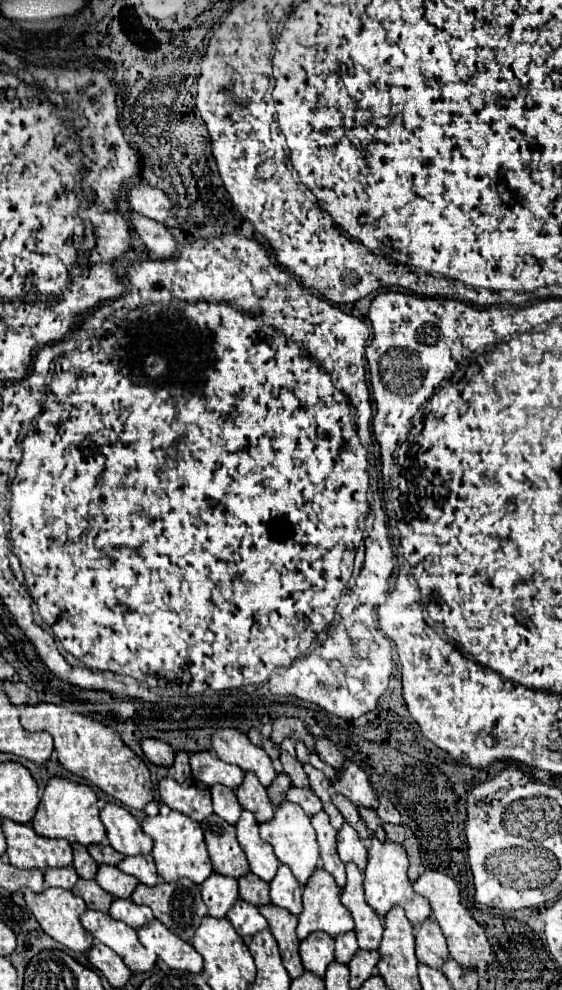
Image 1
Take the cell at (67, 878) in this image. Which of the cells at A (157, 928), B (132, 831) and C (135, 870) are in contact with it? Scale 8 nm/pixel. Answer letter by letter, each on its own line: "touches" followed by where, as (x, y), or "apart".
A: apart
B: apart
C: apart

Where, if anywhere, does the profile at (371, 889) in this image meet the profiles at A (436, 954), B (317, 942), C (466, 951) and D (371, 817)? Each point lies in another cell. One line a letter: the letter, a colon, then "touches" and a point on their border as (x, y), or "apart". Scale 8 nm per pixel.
A: touches (423, 921)
B: apart
C: touches (422, 897)
D: touches (377, 838)

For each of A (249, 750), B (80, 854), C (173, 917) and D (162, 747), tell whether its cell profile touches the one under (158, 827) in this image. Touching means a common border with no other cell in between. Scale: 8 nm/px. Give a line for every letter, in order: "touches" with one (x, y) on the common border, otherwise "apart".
A: apart
B: apart
C: touches (182, 877)
D: apart

